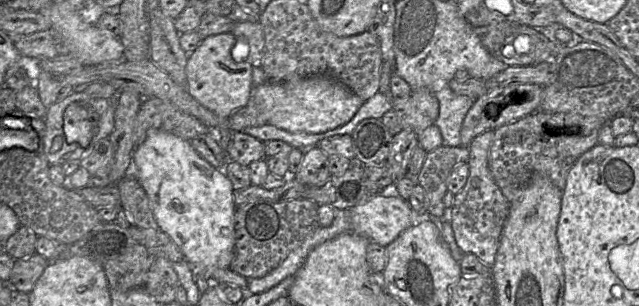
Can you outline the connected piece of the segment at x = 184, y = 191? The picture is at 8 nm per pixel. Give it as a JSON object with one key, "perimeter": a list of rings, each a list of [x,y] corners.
{"perimeter":[[[156,128],[149,129],[145,141],[134,149],[132,162],[135,177],[148,196],[159,229],[179,247],[184,260],[194,266],[193,274],[211,279],[214,270],[229,268],[234,257],[236,206],[233,185],[223,169],[210,165],[193,149],[189,141]]]}

